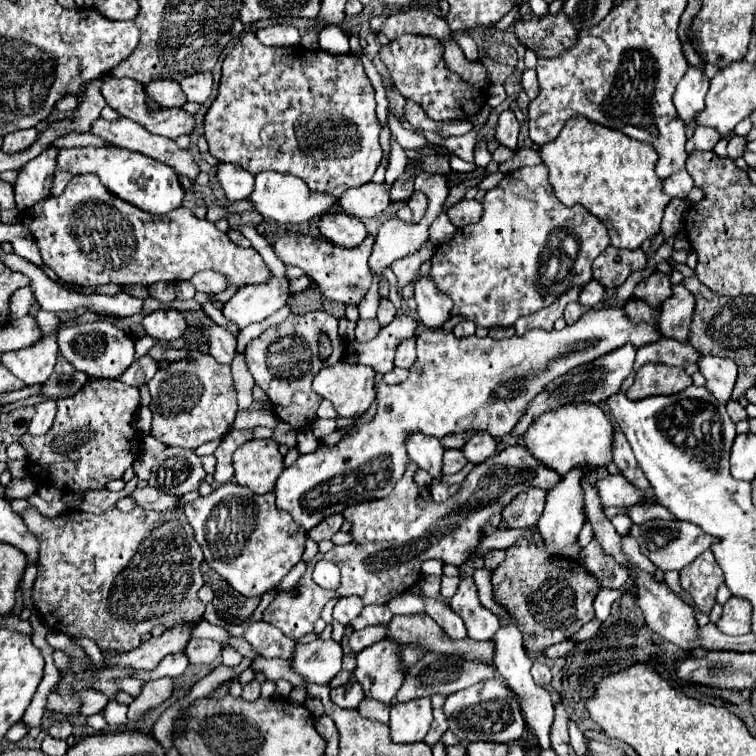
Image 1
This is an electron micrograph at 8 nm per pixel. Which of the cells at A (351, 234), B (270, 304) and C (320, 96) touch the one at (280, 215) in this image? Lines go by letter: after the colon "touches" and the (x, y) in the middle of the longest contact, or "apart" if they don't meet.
A: touches (324, 214)
B: apart
C: touches (301, 178)

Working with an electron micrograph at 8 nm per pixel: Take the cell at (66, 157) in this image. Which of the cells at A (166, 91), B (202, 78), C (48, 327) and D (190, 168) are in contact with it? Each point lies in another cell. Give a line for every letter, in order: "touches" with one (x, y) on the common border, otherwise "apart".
A: apart
B: apart
C: apart
D: touches (147, 155)

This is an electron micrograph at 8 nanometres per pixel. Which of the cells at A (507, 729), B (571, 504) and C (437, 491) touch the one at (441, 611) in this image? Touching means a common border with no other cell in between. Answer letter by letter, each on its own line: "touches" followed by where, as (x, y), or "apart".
A: apart
B: apart
C: apart

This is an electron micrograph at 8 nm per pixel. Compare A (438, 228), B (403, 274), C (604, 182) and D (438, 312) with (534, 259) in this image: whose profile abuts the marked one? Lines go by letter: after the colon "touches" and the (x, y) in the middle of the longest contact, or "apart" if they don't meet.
A: touches (447, 240)
B: touches (434, 252)
C: touches (575, 204)
D: touches (443, 292)

